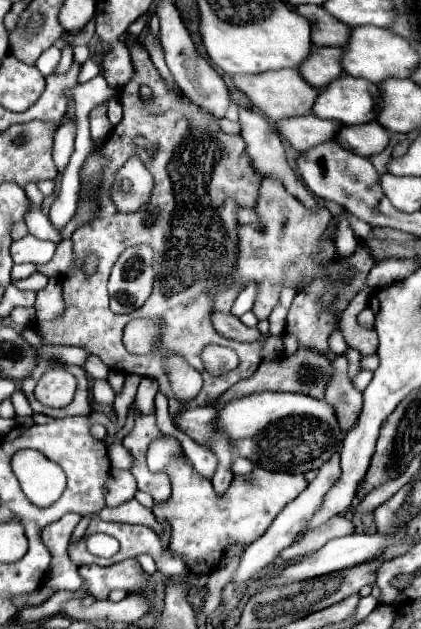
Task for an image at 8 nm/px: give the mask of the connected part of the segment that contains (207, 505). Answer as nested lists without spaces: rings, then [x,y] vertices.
[[[164,436],[160,440],[154,440],[150,444],[146,460],[148,468],[152,472],[164,470],[170,476],[172,482],[172,494],[166,502],[154,504],[154,516],[166,518],[172,526],[170,544],[182,558],[186,558],[186,564],[190,566],[190,572],[194,574],[210,574],[218,568],[218,562],[222,558],[222,550],[230,542],[254,542],[260,538],[266,528],[272,524],[272,520],[278,516],[278,512],[292,502],[302,490],[306,490],[304,474],[288,474],[288,472],[272,472],[254,468],[250,474],[240,476],[236,474],[230,490],[218,498],[214,494],[214,488],[208,478],[202,478],[192,464],[182,458],[174,460],[174,452],[180,448],[178,440],[172,436]]]

